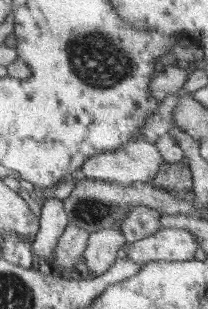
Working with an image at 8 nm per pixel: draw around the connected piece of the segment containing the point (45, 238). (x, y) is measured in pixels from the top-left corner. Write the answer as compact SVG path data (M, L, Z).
M47 198L41 201L41 229L32 243L32 253L46 265L48 258L54 255L58 239L69 223L64 210L64 200Z

